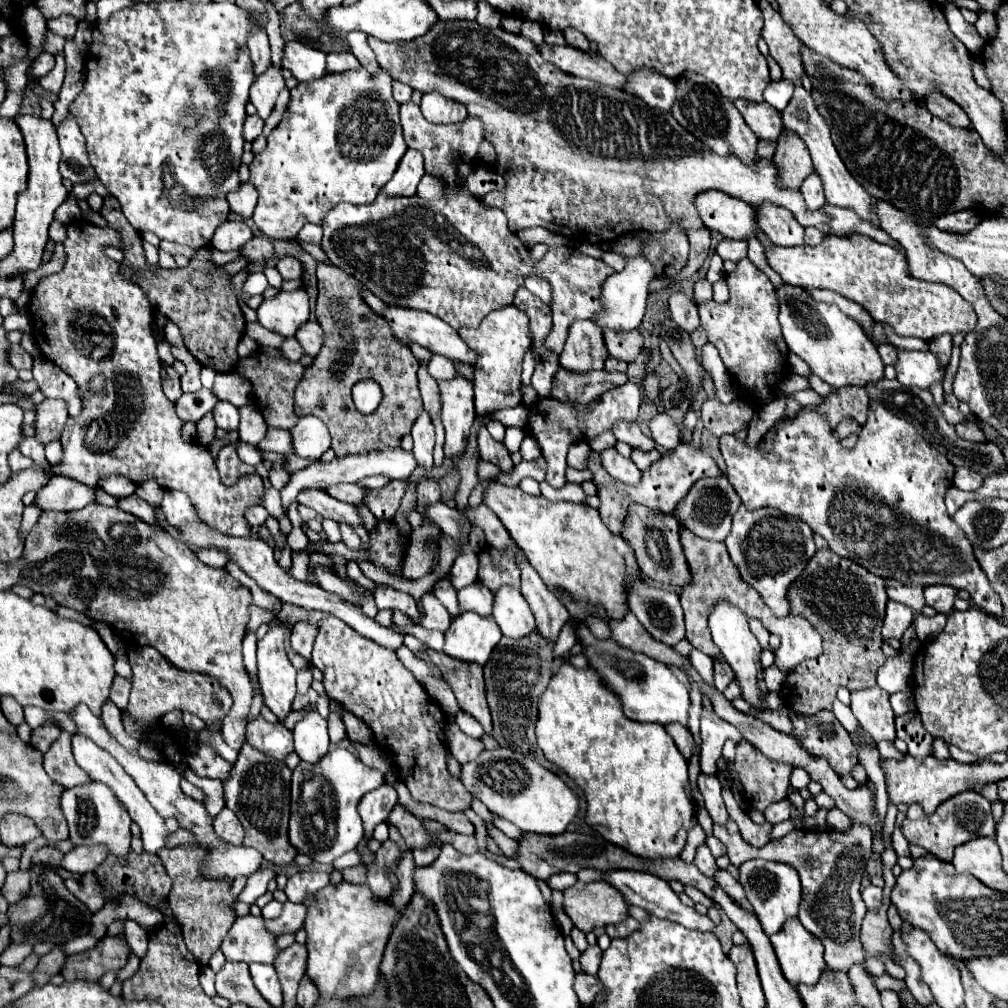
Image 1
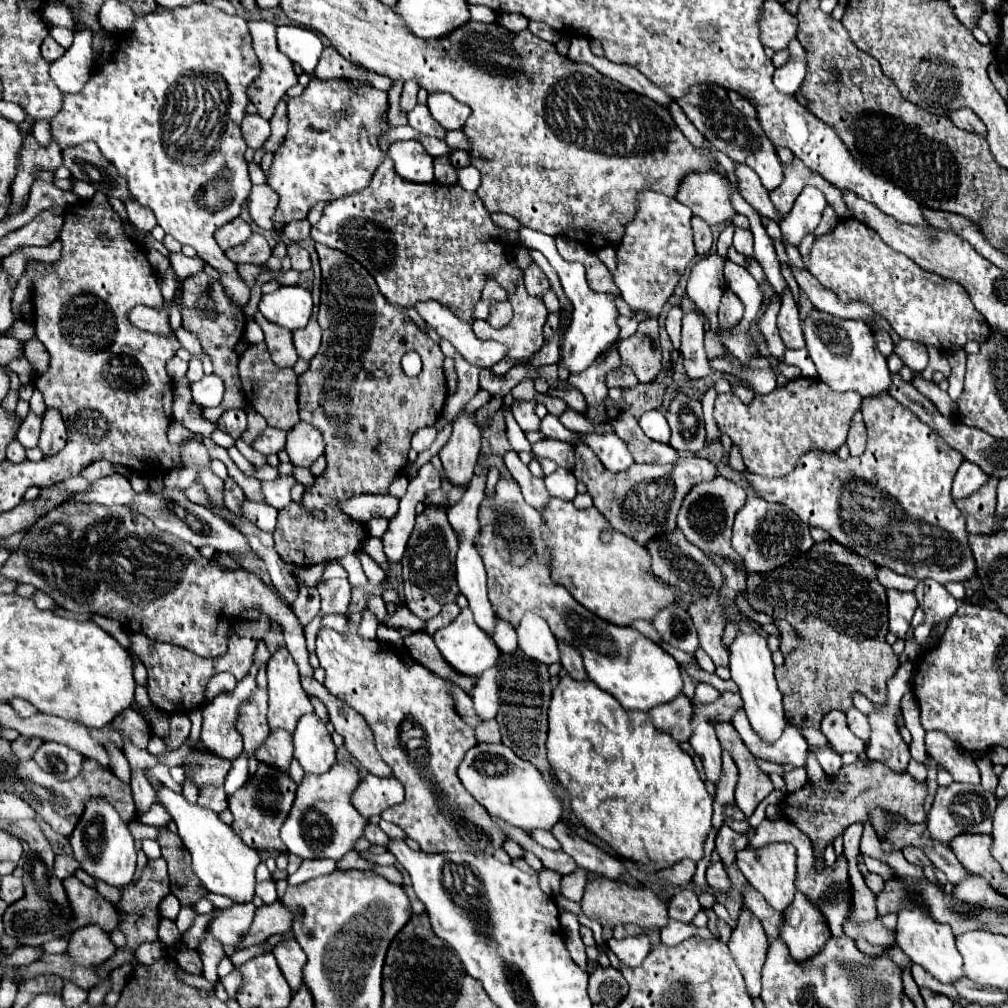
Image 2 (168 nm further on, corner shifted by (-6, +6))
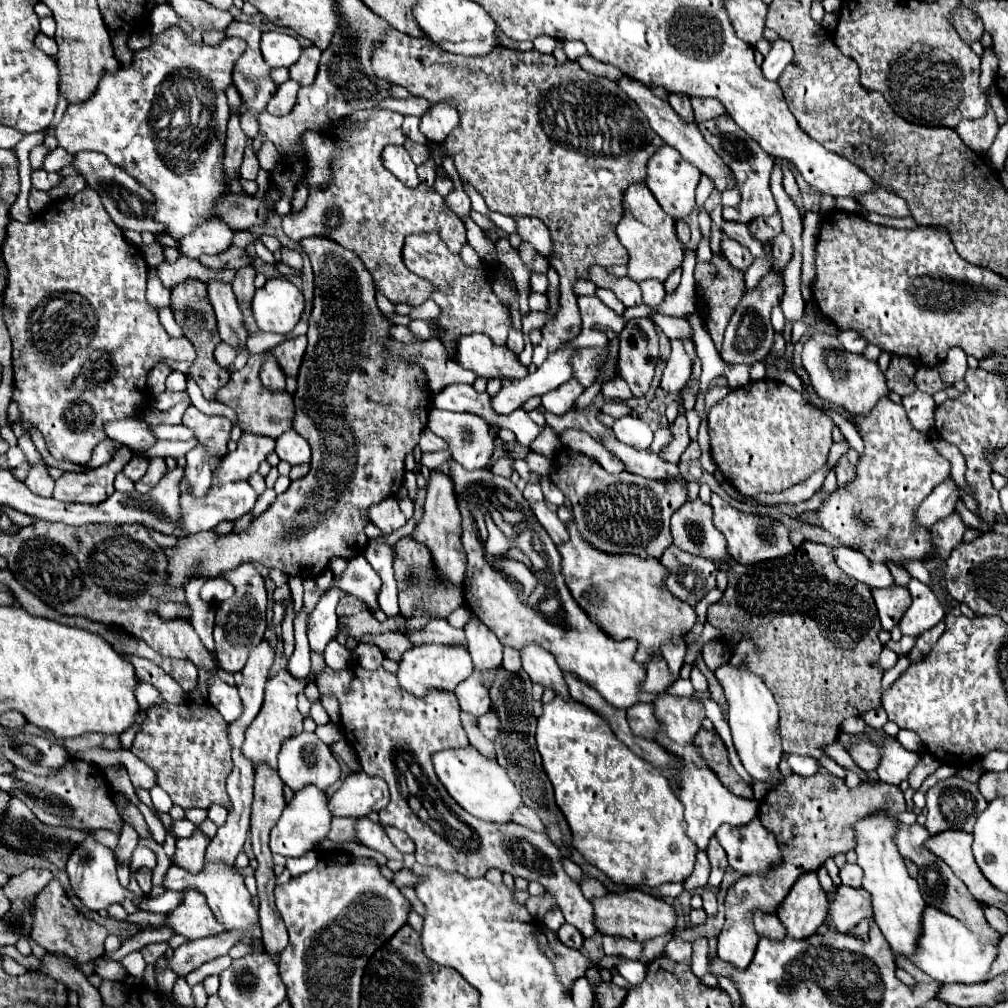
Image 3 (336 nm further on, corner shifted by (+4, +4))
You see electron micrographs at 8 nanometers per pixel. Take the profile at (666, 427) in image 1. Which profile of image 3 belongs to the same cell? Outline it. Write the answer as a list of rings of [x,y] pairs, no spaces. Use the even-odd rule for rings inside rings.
[[[624,416],[614,420],[610,430],[616,436],[616,440],[638,450],[648,450],[654,438],[654,432],[650,430],[650,426],[636,416]]]

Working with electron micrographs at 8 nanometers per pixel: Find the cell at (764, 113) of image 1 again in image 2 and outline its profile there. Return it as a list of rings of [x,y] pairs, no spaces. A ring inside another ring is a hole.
[[[734,90],[728,92],[728,98],[730,98],[730,102],[732,102],[744,116],[748,116],[748,118],[758,118],[758,112],[754,110],[754,106],[752,106],[750,100],[742,98],[742,96],[740,96],[738,92],[734,92]]]

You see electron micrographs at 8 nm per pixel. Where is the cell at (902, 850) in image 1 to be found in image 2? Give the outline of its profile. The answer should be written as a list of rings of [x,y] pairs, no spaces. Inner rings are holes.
[[[904,846],[902,854],[912,864],[920,864],[920,866],[928,866],[930,864],[930,860],[924,856],[924,852],[920,848],[916,848],[916,846]]]

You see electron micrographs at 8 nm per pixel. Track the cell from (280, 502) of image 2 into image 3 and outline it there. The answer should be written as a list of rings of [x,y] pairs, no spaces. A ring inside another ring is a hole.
[[[234,482],[212,488],[202,498],[182,496],[180,512],[184,512],[184,528],[196,534],[216,528],[222,520],[238,520],[254,508],[256,498],[258,494],[250,488],[248,482]]]

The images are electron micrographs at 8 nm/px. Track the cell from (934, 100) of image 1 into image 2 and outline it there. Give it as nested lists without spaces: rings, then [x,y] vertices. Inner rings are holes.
[[[962,108],[962,110],[950,112],[950,120],[952,120],[958,128],[962,128],[962,130],[986,134],[986,126],[982,124],[982,120],[980,120],[970,108]]]

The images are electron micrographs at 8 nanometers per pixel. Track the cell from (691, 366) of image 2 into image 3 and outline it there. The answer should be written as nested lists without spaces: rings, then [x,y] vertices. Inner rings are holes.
[[[672,340],[672,356],[664,368],[664,376],[660,382],[662,392],[666,392],[668,396],[676,396],[688,382],[690,372],[692,372],[692,362],[684,346],[680,344],[680,340]]]

